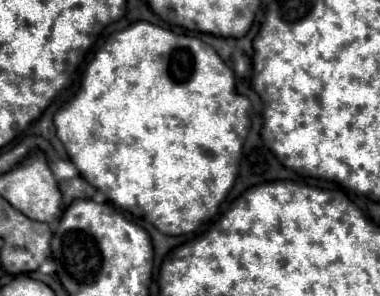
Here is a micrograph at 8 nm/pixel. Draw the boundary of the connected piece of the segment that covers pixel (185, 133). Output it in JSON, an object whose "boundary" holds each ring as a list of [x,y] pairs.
{"boundary":[[[134,22],[128,28],[114,32],[104,46],[96,52],[94,60],[88,64],[82,84],[74,98],[54,116],[54,126],[56,126],[56,136],[64,144],[70,160],[78,168],[80,176],[90,182],[96,190],[104,192],[108,200],[112,200],[116,206],[132,212],[138,218],[148,220],[154,224],[162,234],[170,236],[182,236],[196,232],[204,222],[212,220],[218,214],[220,204],[228,196],[230,188],[234,186],[236,174],[238,174],[238,162],[242,154],[242,144],[250,128],[251,104],[246,96],[236,94],[234,88],[234,72],[224,64],[224,60],[216,54],[216,50],[208,44],[204,44],[200,38],[186,36],[186,34],[174,34],[172,30],[160,28],[150,22]]]}

